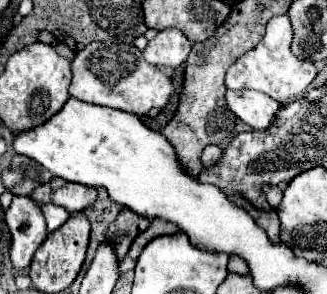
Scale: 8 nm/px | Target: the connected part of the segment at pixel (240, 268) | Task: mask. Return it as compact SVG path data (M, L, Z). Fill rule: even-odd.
M232 256L232 258L230 258L228 270L230 270L230 272L236 272L236 274L240 274L240 276L248 276L248 274L250 274L250 268L246 268L246 260L242 260L240 256Z

